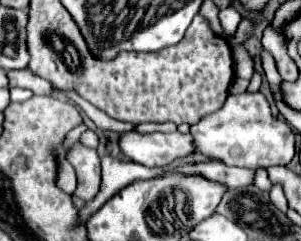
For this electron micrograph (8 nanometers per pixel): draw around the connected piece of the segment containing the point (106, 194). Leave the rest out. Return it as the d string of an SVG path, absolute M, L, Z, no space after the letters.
M195 154L195 156L191 156L191 158L177 160L177 162L173 162L171 166L157 170L157 168L145 168L145 166L141 166L141 164L137 164L137 162L119 160L119 158L113 158L113 156L103 156L103 158L101 158L101 168L103 168L103 184L101 184L101 190L99 190L97 198L93 198L93 200L89 200L89 202L85 204L85 210L79 210L77 224L85 224L93 212L97 212L111 196L115 196L121 188L129 186L131 182L151 180L151 178L161 176L161 174L167 172L167 170L179 168L179 166L183 166L183 164L189 164L189 162L201 162L201 160L209 160L209 158L203 156L203 154Z

